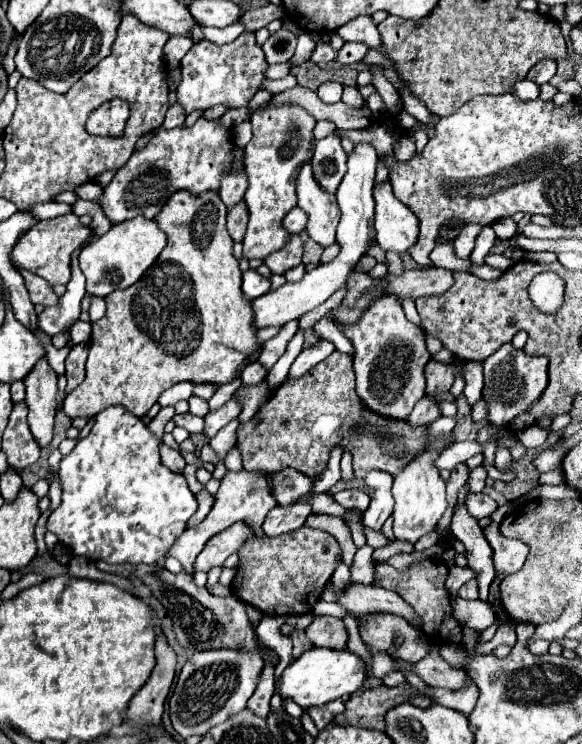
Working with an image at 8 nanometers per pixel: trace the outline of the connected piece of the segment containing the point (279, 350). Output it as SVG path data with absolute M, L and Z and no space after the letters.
M292 320L292 322L284 324L284 326L280 328L280 332L278 332L272 340L264 342L264 346L262 346L262 354L260 354L258 362L266 364L266 369L270 370L272 366L278 362L278 358L284 354L286 346L288 346L290 338L296 334L296 330L298 330L298 320Z

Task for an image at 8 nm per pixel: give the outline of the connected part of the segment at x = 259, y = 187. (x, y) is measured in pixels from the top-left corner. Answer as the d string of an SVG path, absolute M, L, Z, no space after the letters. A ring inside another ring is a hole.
M272 106L256 110L250 122L254 136L244 148L244 166L248 172L248 190L244 200L250 214L244 236L244 258L264 260L272 252L282 250L290 240L290 232L282 226L282 220L298 204L296 176L300 164L308 158L316 120L298 106Z

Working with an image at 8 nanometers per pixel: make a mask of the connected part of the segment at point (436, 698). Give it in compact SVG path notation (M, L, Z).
M406 674L406 678L408 678L408 684L412 684L419 693L428 694L432 698L432 704L440 704L440 706L458 710L464 716L468 716L474 710L476 700L480 696L480 690L478 690L476 682L470 678L470 674L466 674L466 686L461 690L428 686L416 674Z

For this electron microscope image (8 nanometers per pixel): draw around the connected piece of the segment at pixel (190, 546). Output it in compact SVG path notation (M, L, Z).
M242 470L242 472L228 472L228 474L222 478L222 484L220 484L220 490L216 492L216 502L214 502L210 514L208 514L198 526L186 530L184 536L180 536L180 540L176 540L176 544L174 544L174 546L170 548L170 552L168 552L168 556L174 556L174 558L180 560L182 570L184 570L186 574L190 574L190 576L194 574L194 560L196 560L196 556L202 552L204 544L206 544L216 532L220 532L220 530L224 530L224 528L232 526L232 524L238 522L238 520L248 522L248 524L254 528L254 532L256 532L258 536L262 536L262 528L260 528L260 526L262 526L262 522L264 522L264 516L268 514L270 508L276 506L276 500L274 500L274 496L270 494L270 488L268 488L264 476L266 476L266 474L262 474L262 472L246 472L246 470Z

